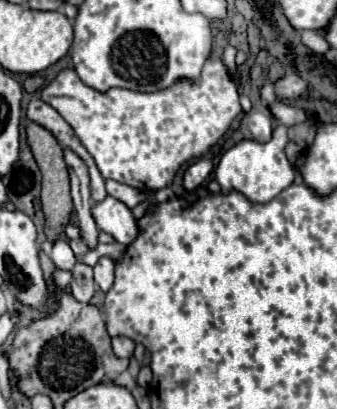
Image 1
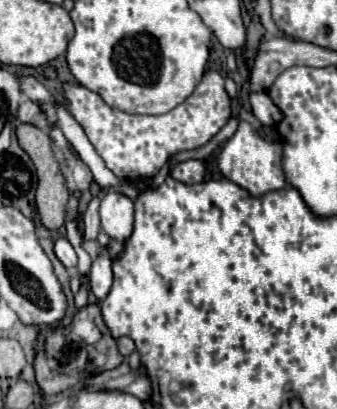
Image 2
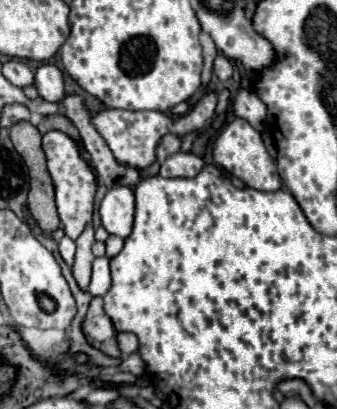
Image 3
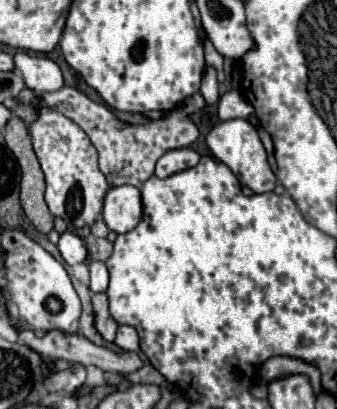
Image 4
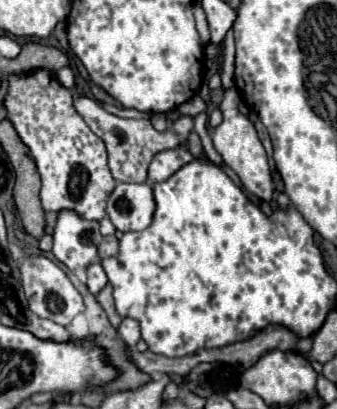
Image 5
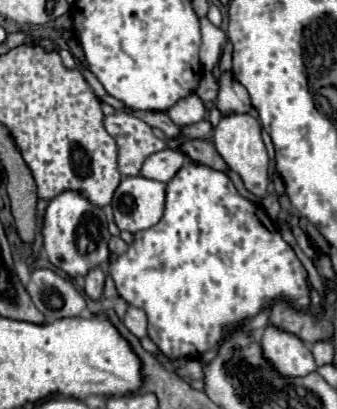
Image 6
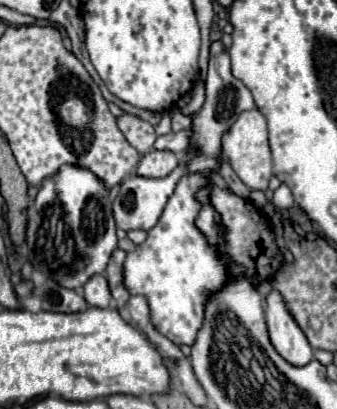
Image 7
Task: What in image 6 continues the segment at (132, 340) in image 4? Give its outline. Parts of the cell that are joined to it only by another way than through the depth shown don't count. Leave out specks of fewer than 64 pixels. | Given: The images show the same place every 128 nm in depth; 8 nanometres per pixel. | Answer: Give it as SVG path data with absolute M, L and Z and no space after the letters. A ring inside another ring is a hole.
M130 306L126 316L124 316L124 326L136 336L136 338L144 338L146 336L146 314L140 308Z

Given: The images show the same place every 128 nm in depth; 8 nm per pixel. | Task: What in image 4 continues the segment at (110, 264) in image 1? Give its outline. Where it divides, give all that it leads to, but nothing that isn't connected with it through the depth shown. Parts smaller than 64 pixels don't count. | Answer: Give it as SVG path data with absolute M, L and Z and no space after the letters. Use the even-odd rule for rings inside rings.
M92 262L90 264L90 290L94 294L106 292L108 288L108 270L104 262Z

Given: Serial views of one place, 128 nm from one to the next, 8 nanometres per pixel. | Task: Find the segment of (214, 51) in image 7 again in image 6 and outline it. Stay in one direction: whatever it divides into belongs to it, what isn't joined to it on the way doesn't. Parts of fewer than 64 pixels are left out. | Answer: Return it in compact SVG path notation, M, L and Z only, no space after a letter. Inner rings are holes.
M230 72L222 74L218 84L220 84L220 92L218 92L216 104L222 112L222 116L224 114L244 114L244 112L252 110L246 88Z

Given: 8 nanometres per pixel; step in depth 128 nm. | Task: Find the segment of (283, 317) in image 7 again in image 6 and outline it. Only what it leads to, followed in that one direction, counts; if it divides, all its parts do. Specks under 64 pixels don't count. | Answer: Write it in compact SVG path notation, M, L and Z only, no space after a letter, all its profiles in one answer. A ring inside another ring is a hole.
M266 326L260 336L264 358L284 378L308 376L318 370L310 348L296 336L282 332L274 326Z

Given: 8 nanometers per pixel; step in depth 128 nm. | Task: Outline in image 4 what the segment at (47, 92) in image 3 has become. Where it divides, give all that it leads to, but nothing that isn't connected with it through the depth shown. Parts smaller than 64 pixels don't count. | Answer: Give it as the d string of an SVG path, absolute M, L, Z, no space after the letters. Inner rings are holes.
M18 52L14 54L14 64L24 74L26 88L30 90L60 90L64 86L60 66L50 58Z

